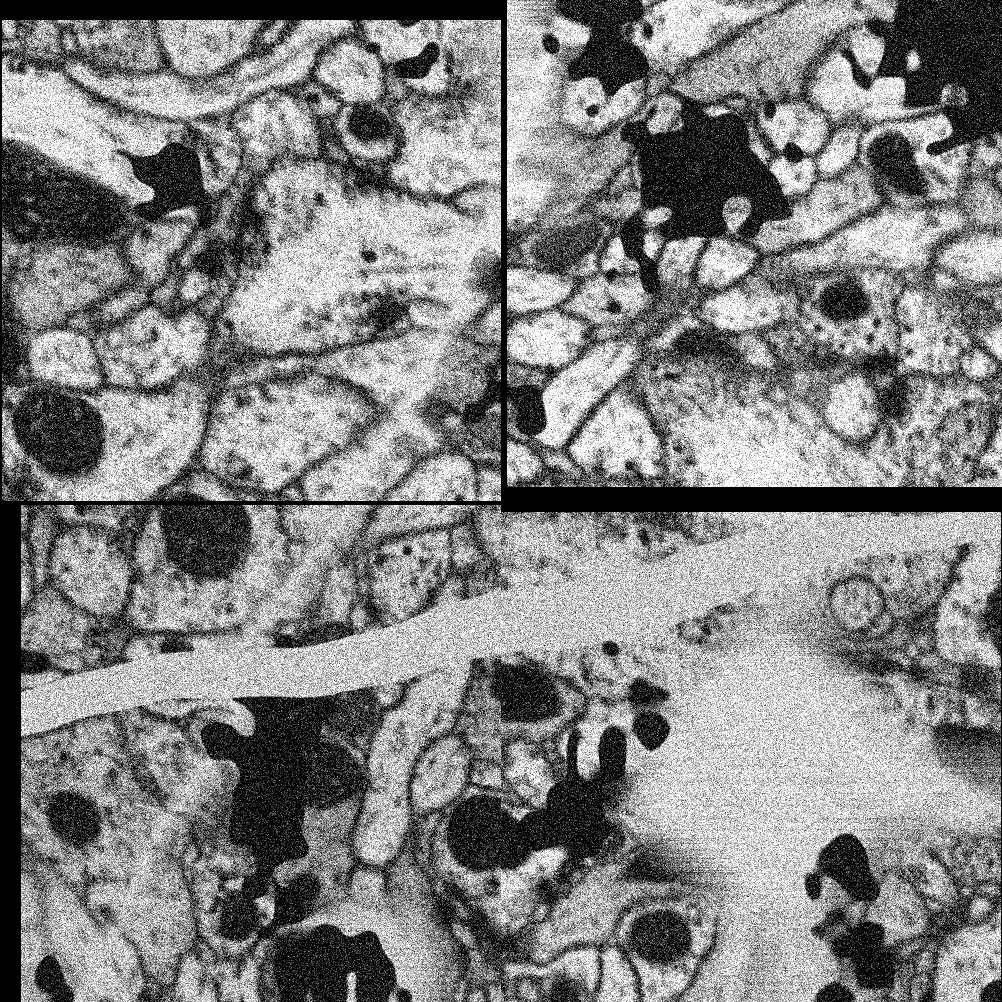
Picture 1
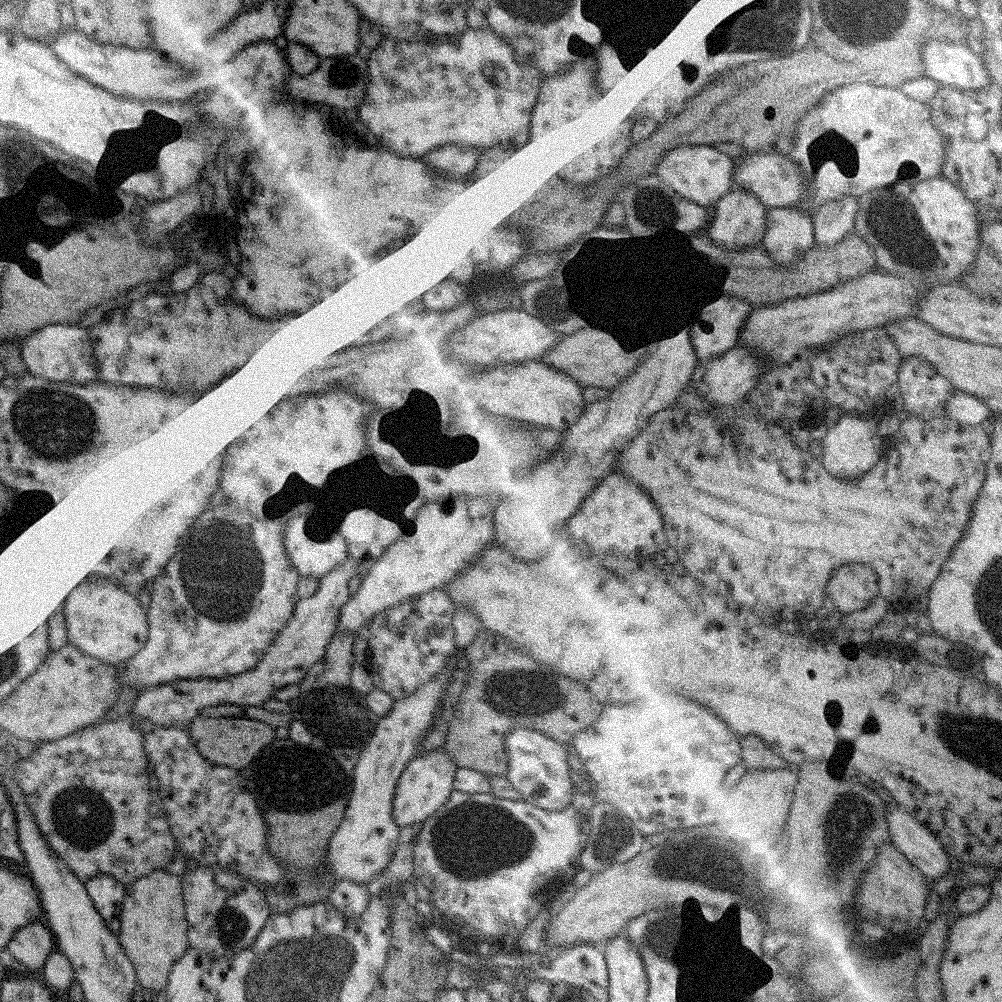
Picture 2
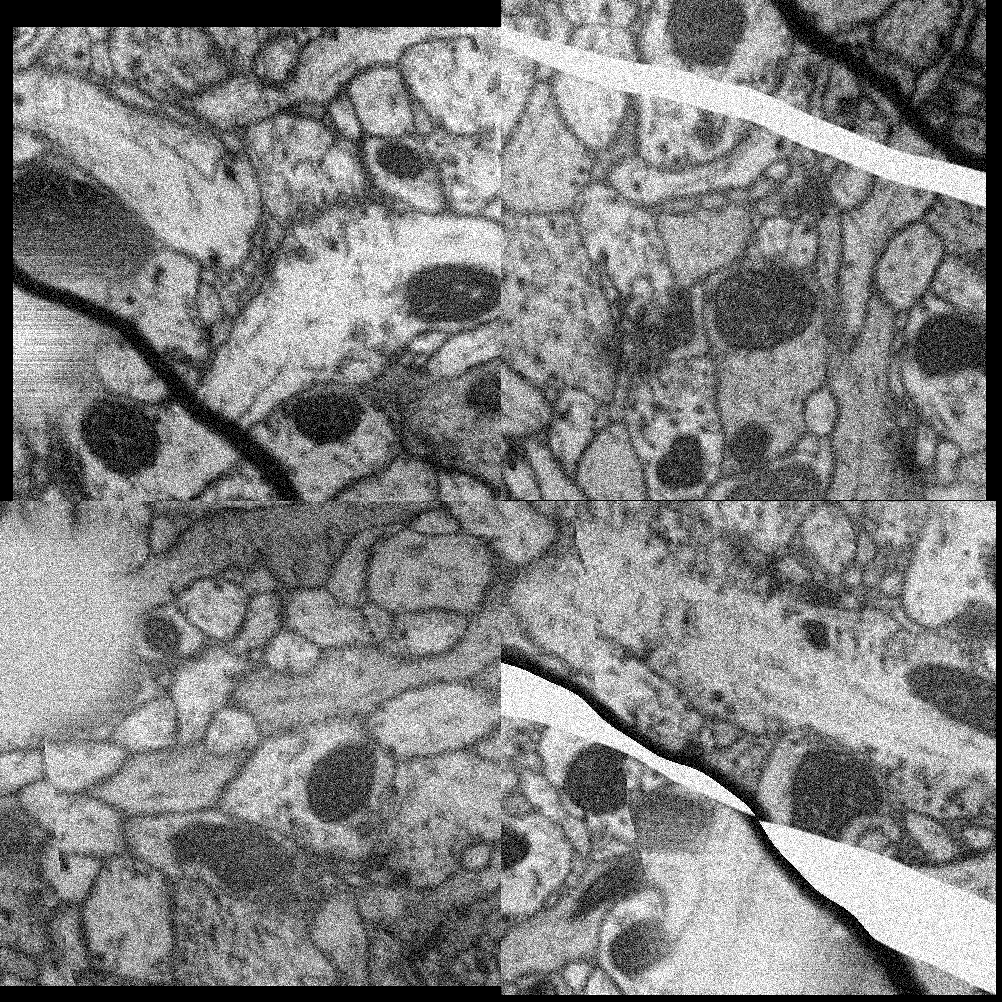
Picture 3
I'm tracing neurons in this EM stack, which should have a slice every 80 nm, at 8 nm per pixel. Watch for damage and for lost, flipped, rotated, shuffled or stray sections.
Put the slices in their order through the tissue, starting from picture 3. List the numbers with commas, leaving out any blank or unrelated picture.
3, 1, 2

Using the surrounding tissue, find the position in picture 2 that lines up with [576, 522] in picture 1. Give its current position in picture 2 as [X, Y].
[590, 573]

